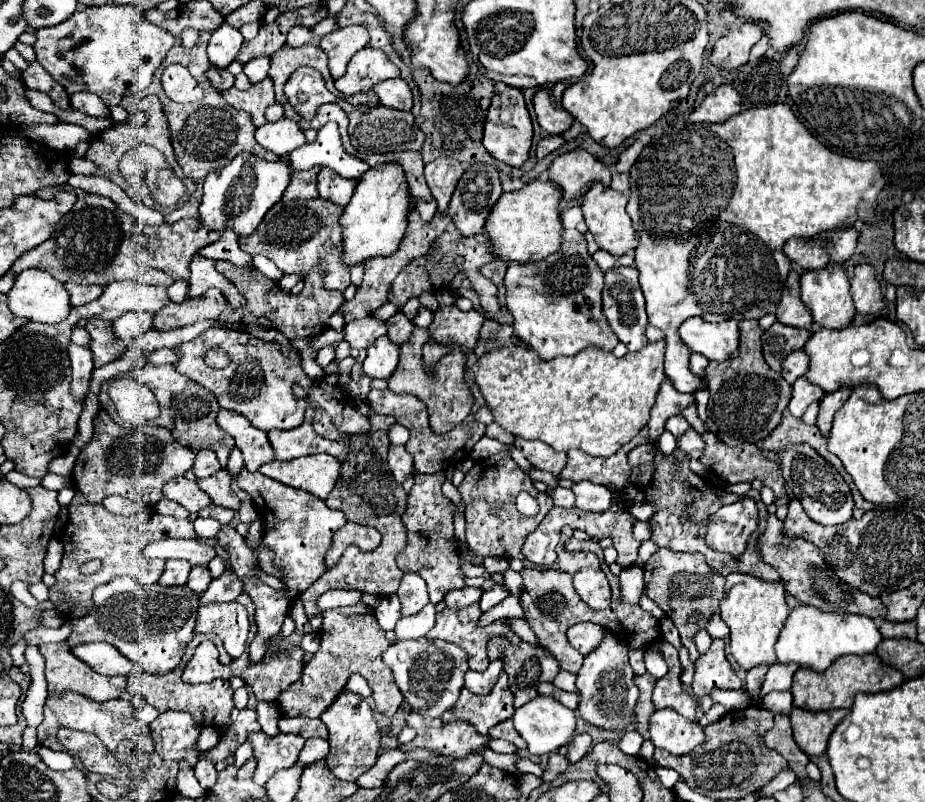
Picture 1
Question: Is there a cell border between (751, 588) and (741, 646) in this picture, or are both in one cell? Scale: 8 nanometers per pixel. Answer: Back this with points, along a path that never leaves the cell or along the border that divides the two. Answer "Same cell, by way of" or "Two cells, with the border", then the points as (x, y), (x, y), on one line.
Same cell, by way of (746, 617)

